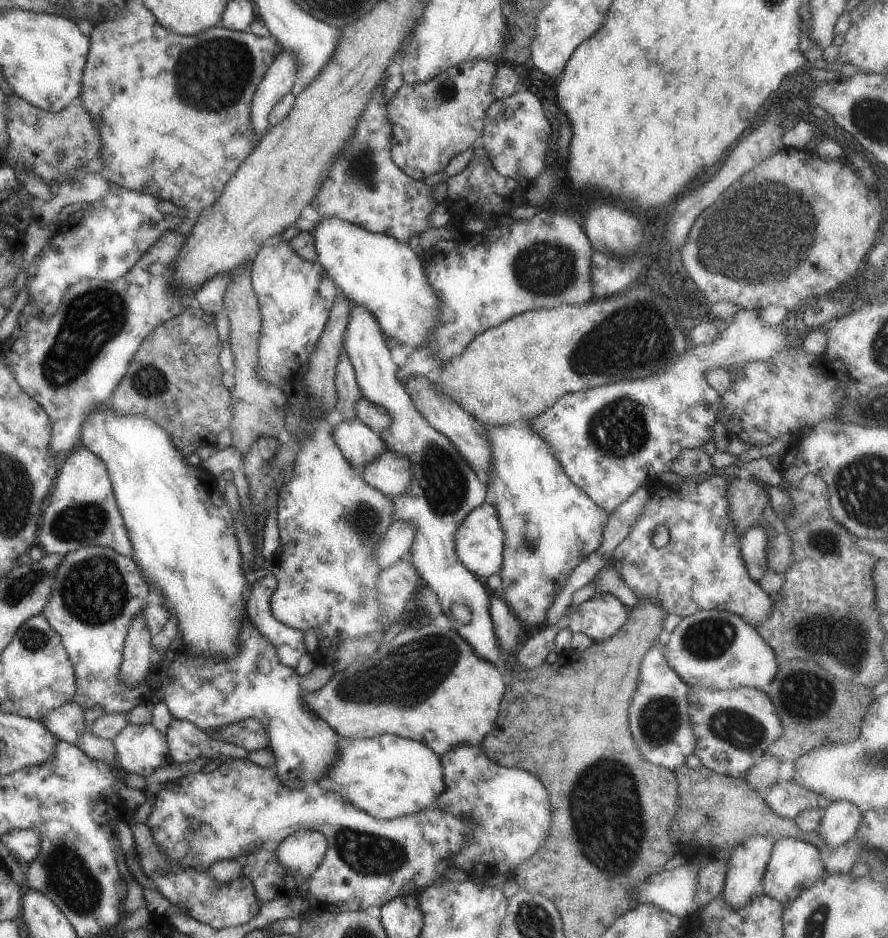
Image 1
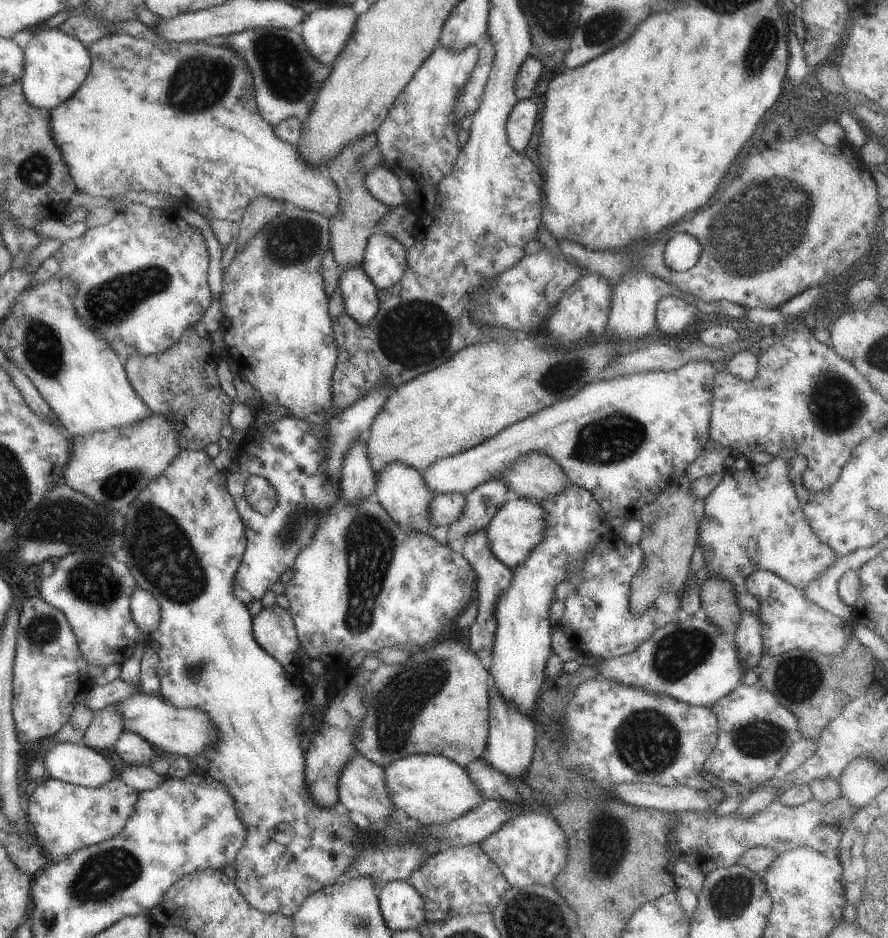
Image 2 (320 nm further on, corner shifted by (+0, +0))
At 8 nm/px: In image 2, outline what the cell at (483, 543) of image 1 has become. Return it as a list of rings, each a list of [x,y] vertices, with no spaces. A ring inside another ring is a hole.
[[[510,496],[489,519],[485,526],[492,555],[507,568],[513,568],[542,541],[546,530],[546,514],[539,503],[531,503],[519,496]]]

